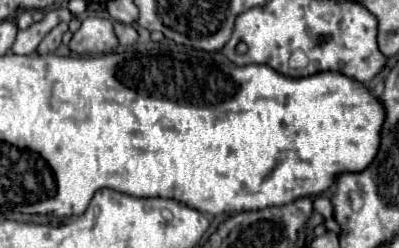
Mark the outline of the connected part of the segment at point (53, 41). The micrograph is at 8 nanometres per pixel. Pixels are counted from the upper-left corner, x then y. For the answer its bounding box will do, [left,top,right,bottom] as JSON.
[37,23,67,53]

